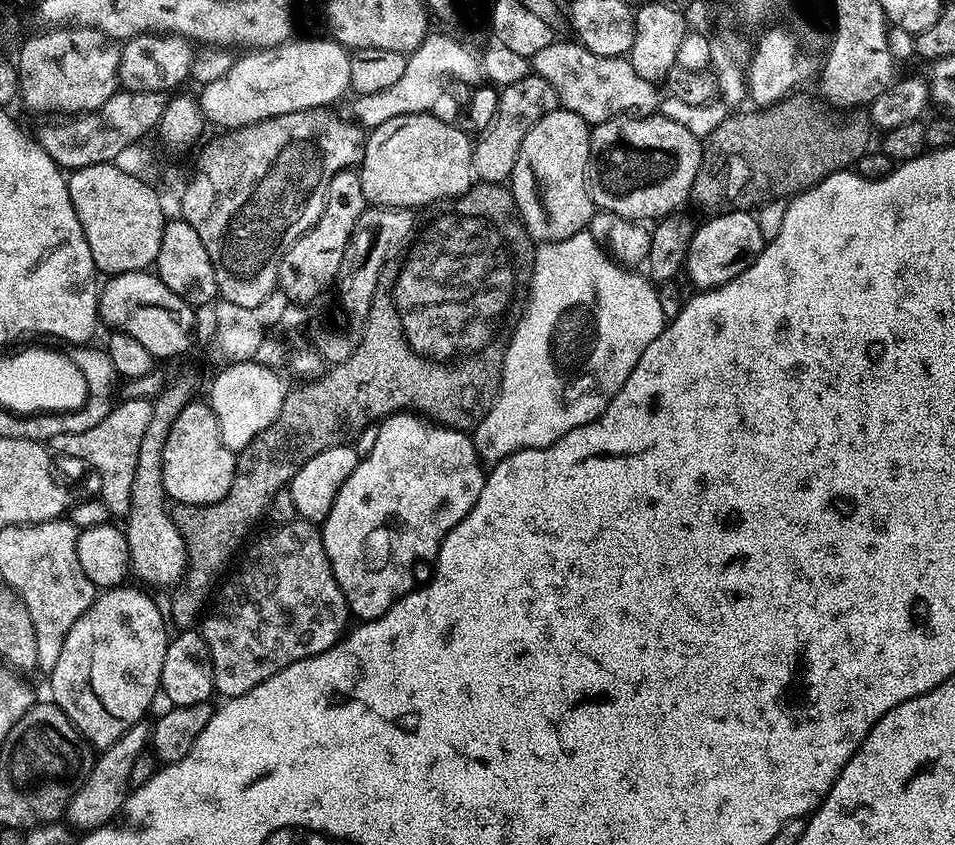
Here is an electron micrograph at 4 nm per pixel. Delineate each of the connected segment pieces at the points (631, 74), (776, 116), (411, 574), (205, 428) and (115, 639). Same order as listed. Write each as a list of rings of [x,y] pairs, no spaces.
[[[553,39],[550,46],[543,47],[542,50],[538,50],[538,54],[530,57],[531,71],[537,76],[546,78],[546,82],[550,82],[550,86],[554,86],[559,107],[566,108],[569,112],[578,114],[592,126],[619,117],[621,114],[632,114],[635,112],[652,114],[657,111],[657,85],[651,84],[644,78],[638,78],[631,59],[623,56],[594,54],[590,50],[586,50],[583,44],[573,42],[571,39],[569,40]]]
[[[789,95],[783,101],[782,107],[788,112],[783,112],[780,106],[760,106],[752,110],[756,112],[740,112],[737,116],[736,113],[729,114],[722,126],[718,126],[718,130],[703,141],[704,156],[694,178],[692,196],[702,207],[709,208],[709,213],[747,212],[759,208],[767,200],[791,198],[797,192],[805,192],[822,182],[830,174],[853,167],[869,151],[874,127],[867,109],[853,109],[850,114],[853,117],[840,126],[836,117],[839,115],[825,107],[819,99],[816,101],[808,96],[796,95]]]
[[[397,412],[395,416],[385,416],[383,420],[379,421],[377,428],[380,429],[377,430],[376,437],[372,440],[372,449],[369,450],[368,456],[366,452],[354,470],[354,474],[350,474],[350,478],[346,478],[342,490],[338,490],[338,498],[334,498],[334,506],[322,525],[324,549],[330,558],[334,578],[346,598],[349,613],[360,622],[378,619],[382,614],[386,614],[386,610],[390,610],[390,606],[394,606],[394,602],[398,602],[407,592],[411,592],[417,587],[416,568],[422,567],[424,560],[435,561],[446,533],[454,530],[454,526],[458,526],[458,522],[462,522],[462,518],[466,518],[466,514],[470,514],[474,502],[478,502],[478,494],[482,494],[486,475],[485,465],[482,463],[480,455],[477,454],[475,446],[472,445],[472,437],[467,431],[446,428],[435,422],[429,422],[419,415],[407,412]]]
[[[193,402],[188,404],[174,418],[166,446],[162,454],[162,478],[164,491],[173,496],[176,504],[213,504],[218,502],[230,490],[236,473],[236,456],[222,442],[218,430],[218,418],[211,403]]]
[[[128,587],[109,588],[97,595],[86,614],[70,626],[70,634],[62,642],[62,654],[58,654],[50,674],[51,703],[63,710],[96,750],[114,746],[126,730],[141,723],[160,692],[169,625],[165,613],[160,613],[146,593]]]

